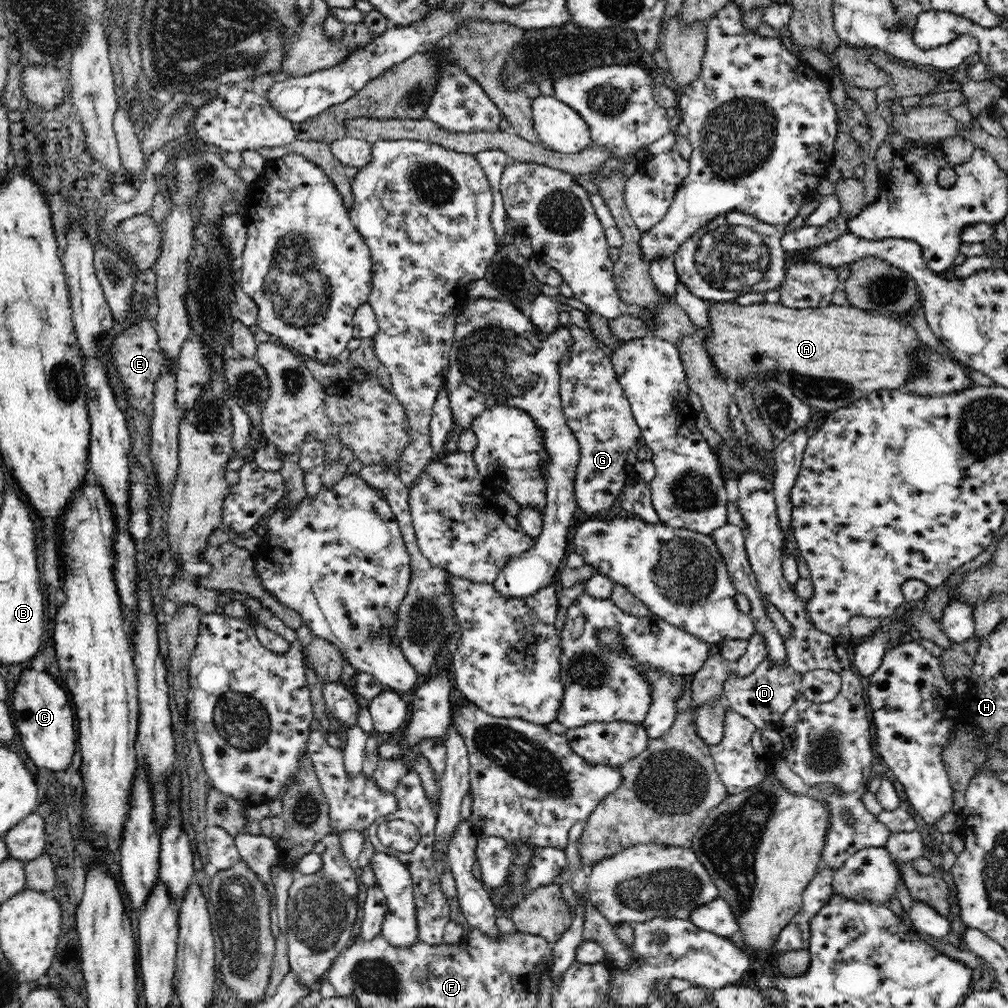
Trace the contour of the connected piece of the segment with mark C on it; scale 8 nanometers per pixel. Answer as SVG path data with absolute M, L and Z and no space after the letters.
M24 668L12 697L17 735L20 736L26 754L43 772L64 772L76 752L75 712L66 692L62 682L54 679L46 669L37 672Z

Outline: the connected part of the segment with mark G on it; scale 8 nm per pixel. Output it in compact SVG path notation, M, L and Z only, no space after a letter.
M572 324L568 327L574 344L558 359L558 387L566 423L580 445L574 485L576 504L582 512L591 515L608 511L618 501L622 486L638 462L636 453L642 444L641 430L616 378L611 358L594 344L592 335L584 329Z

